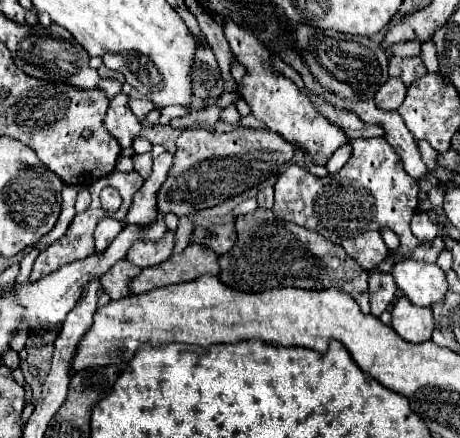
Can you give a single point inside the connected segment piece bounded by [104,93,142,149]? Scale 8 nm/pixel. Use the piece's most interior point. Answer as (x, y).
(121, 122)

